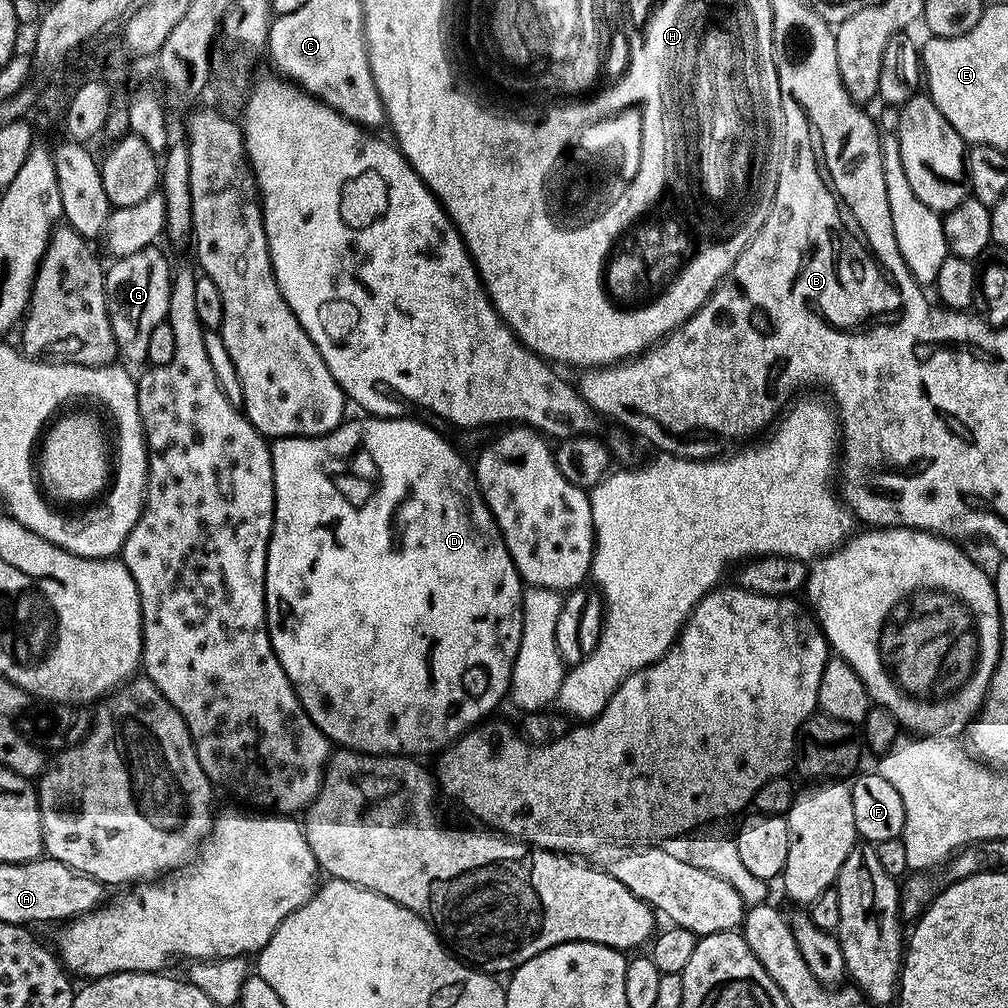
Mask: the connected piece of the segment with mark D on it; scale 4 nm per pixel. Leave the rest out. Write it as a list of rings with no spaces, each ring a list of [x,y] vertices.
[[[371,414],[363,417],[365,420],[345,419],[333,432],[324,436],[281,436],[271,441],[272,473],[274,474],[274,518],[272,519],[272,537],[268,543],[268,557],[266,558],[266,578],[264,579],[264,609],[268,619],[268,633],[274,654],[286,674],[286,678],[296,691],[300,705],[306,714],[324,731],[329,741],[338,743],[353,752],[370,752],[373,756],[411,756],[424,758],[427,752],[440,754],[449,746],[456,743],[465,732],[487,721],[488,716],[500,704],[500,699],[508,696],[508,688],[512,684],[512,663],[518,654],[518,646],[522,642],[522,598],[525,585],[520,579],[518,570],[510,558],[510,550],[498,530],[495,518],[484,501],[480,487],[476,485],[473,469],[460,457],[460,452],[440,432],[435,432],[428,424],[420,420],[400,420],[401,418],[381,418]]]

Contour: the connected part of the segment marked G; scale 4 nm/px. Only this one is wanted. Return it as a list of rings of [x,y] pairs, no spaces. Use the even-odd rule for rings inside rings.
[[[156,246],[143,248],[138,250],[138,254],[113,259],[104,273],[104,289],[116,350],[121,357],[125,356],[123,359],[129,365],[143,365],[147,361],[150,334],[154,326],[165,323],[168,318],[174,268],[168,265],[167,258],[158,249]]]

